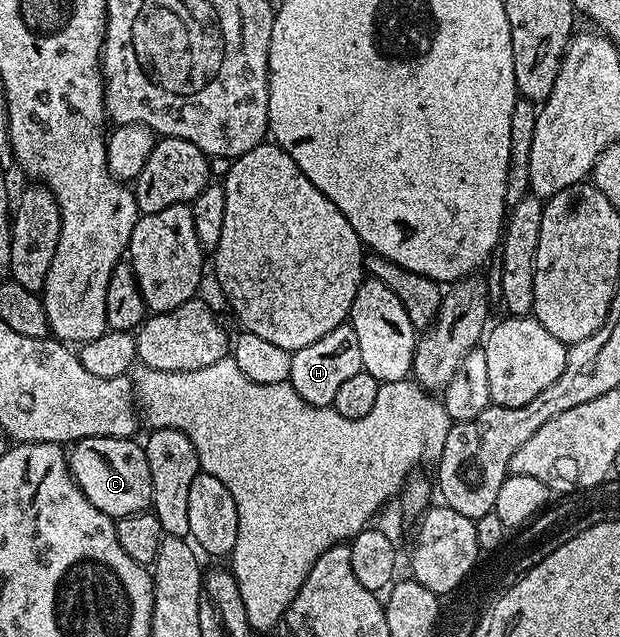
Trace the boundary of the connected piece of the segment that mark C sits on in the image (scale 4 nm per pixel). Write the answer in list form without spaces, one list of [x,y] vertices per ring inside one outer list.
[[[96,436],[78,440],[72,445],[67,459],[73,480],[101,513],[116,520],[150,507],[151,468],[144,447],[136,439]]]

